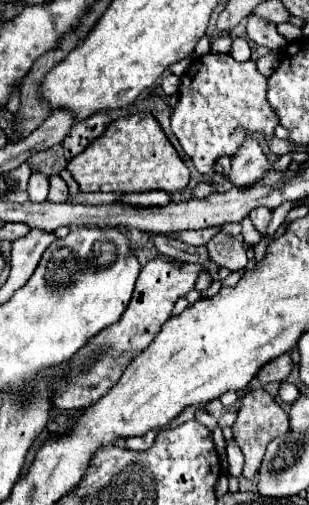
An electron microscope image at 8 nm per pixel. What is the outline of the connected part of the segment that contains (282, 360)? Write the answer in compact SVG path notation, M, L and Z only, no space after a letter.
M286 352L286 354L282 354L282 356L278 356L276 360L272 360L272 362L268 362L266 366L262 366L262 370L258 372L258 380L260 382L282 382L282 380L286 380L288 378L288 374L292 372L292 358L290 358L290 354Z

